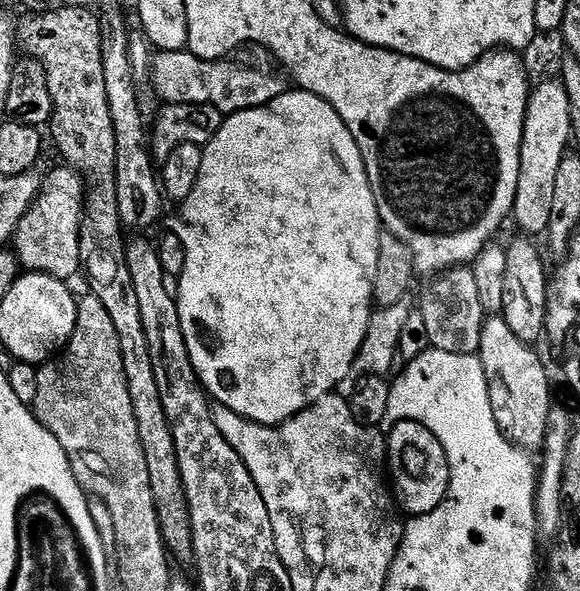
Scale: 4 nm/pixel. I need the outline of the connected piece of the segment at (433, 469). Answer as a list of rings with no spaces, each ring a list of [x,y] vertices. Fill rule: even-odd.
[[[404,420],[393,424],[391,429],[391,433],[388,433],[389,450],[394,455],[402,455],[402,472],[396,483],[394,479],[397,504],[405,514],[410,513],[412,517],[433,512],[449,493],[451,470],[445,447],[440,438],[420,422]]]

